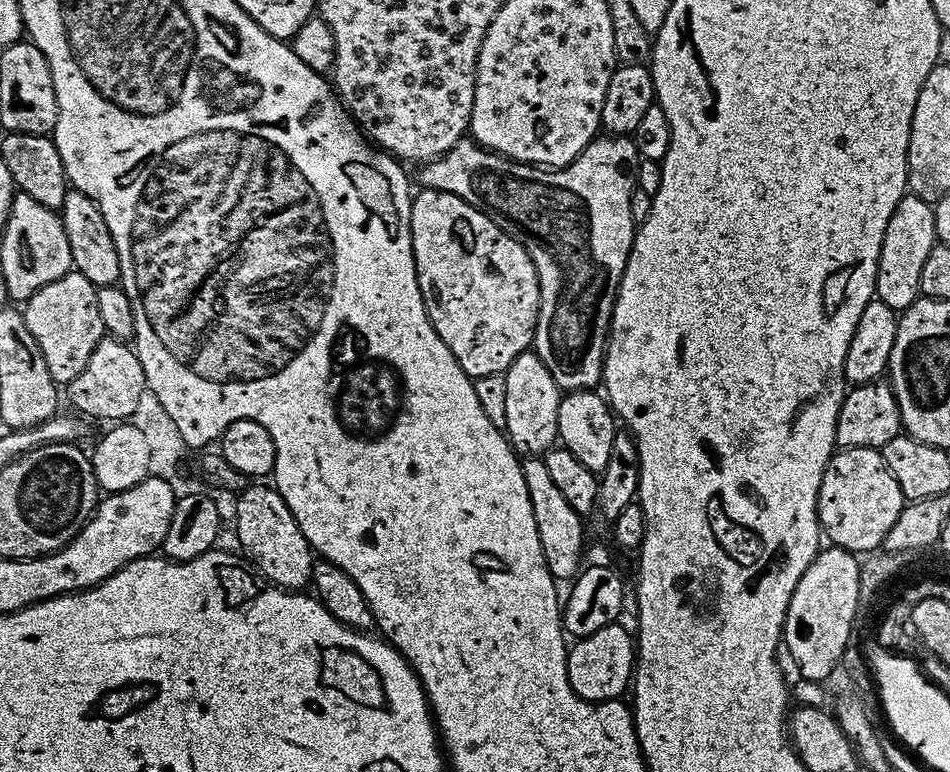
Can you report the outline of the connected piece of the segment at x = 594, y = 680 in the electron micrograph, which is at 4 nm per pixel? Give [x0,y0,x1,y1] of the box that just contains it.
[568,622,637,702]

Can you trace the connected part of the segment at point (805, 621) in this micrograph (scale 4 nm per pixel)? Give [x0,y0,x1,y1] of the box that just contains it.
[783,547,858,680]

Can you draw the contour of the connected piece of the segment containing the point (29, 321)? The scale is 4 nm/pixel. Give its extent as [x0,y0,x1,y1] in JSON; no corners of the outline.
[22,271,104,386]

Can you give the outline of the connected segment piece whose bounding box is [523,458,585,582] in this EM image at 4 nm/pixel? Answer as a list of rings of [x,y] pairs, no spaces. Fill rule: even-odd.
[[[528,458],[523,461],[526,490],[530,494],[530,506],[534,510],[534,522],[538,526],[538,538],[542,542],[542,554],[550,574],[560,582],[571,581],[581,571],[580,555],[584,552],[585,521],[562,498],[558,486],[550,482],[550,473],[546,470],[543,459]]]

